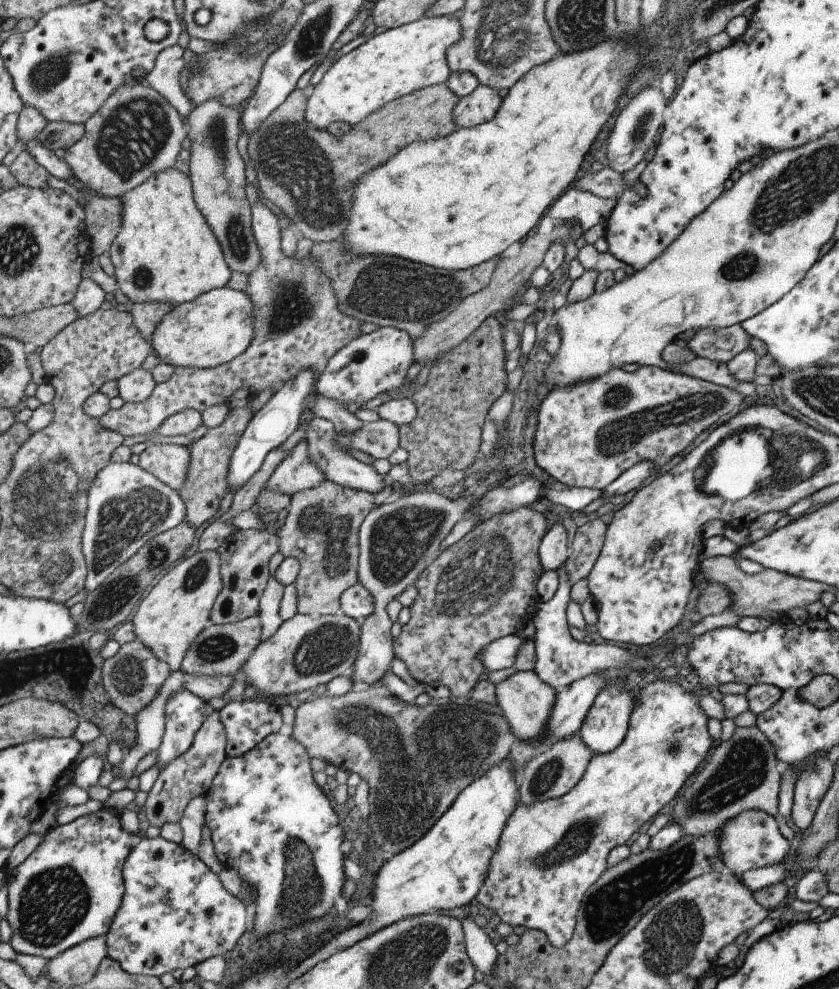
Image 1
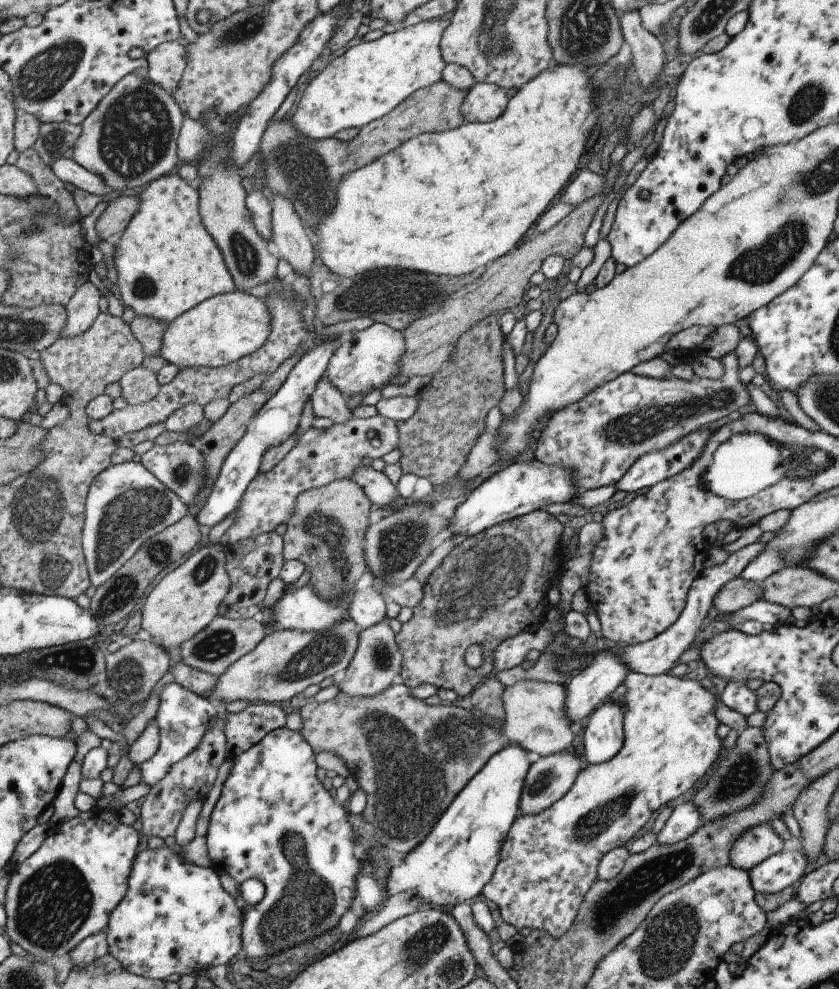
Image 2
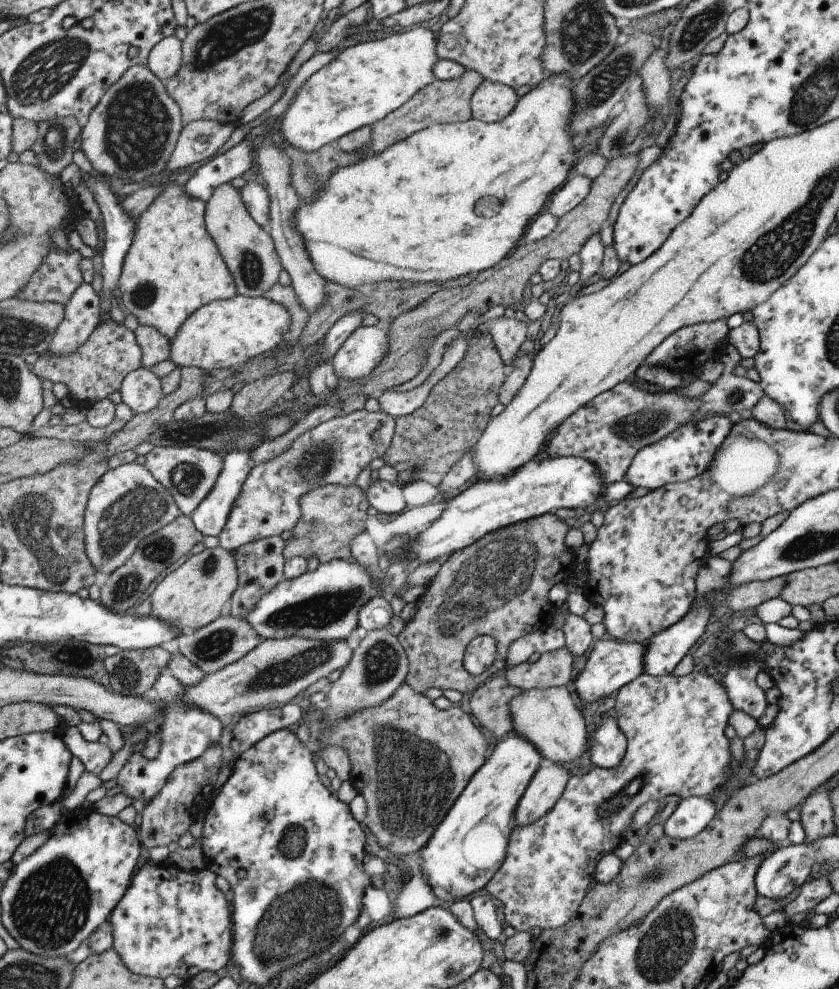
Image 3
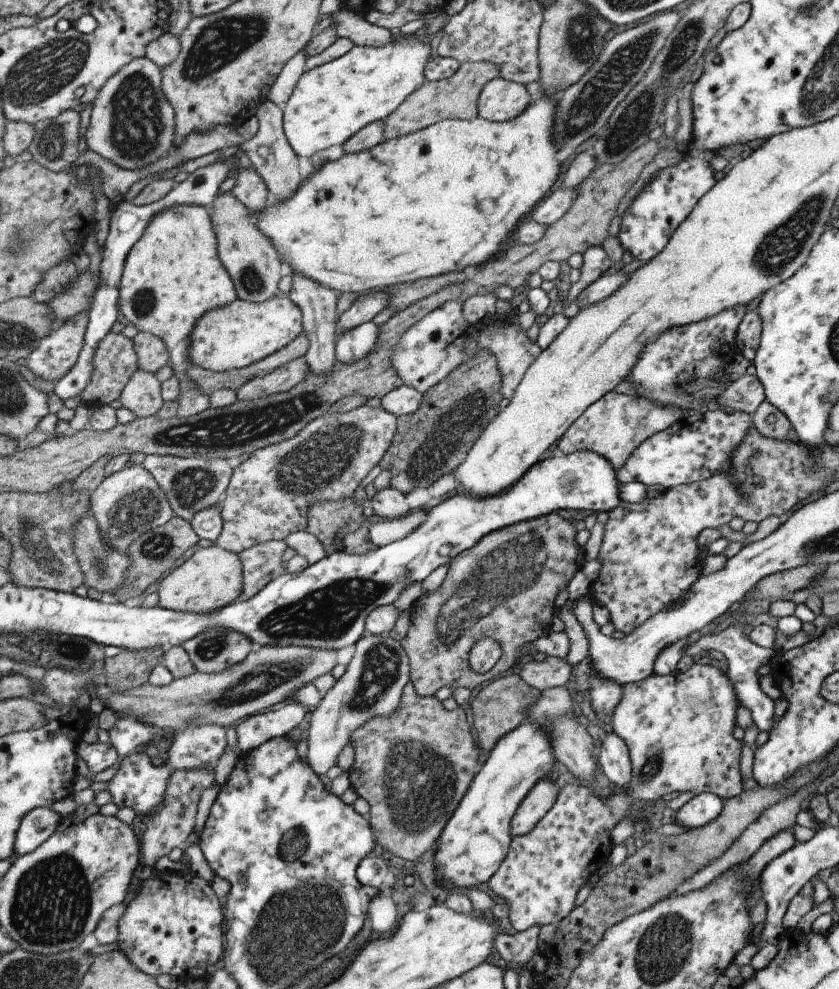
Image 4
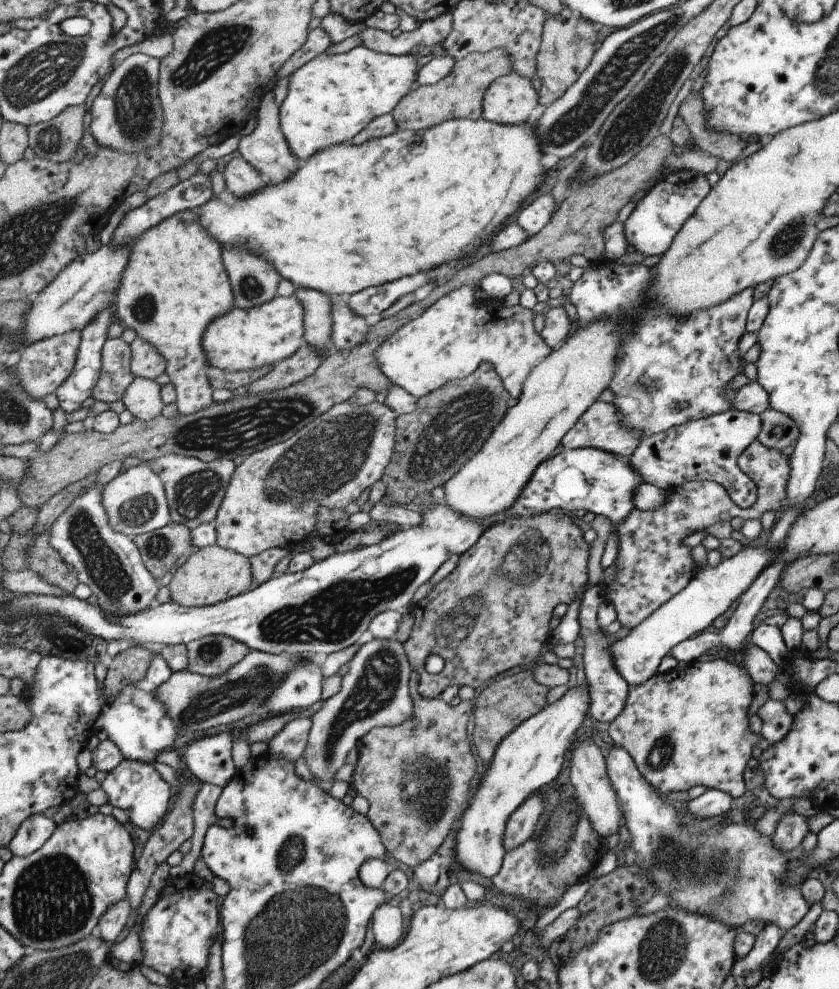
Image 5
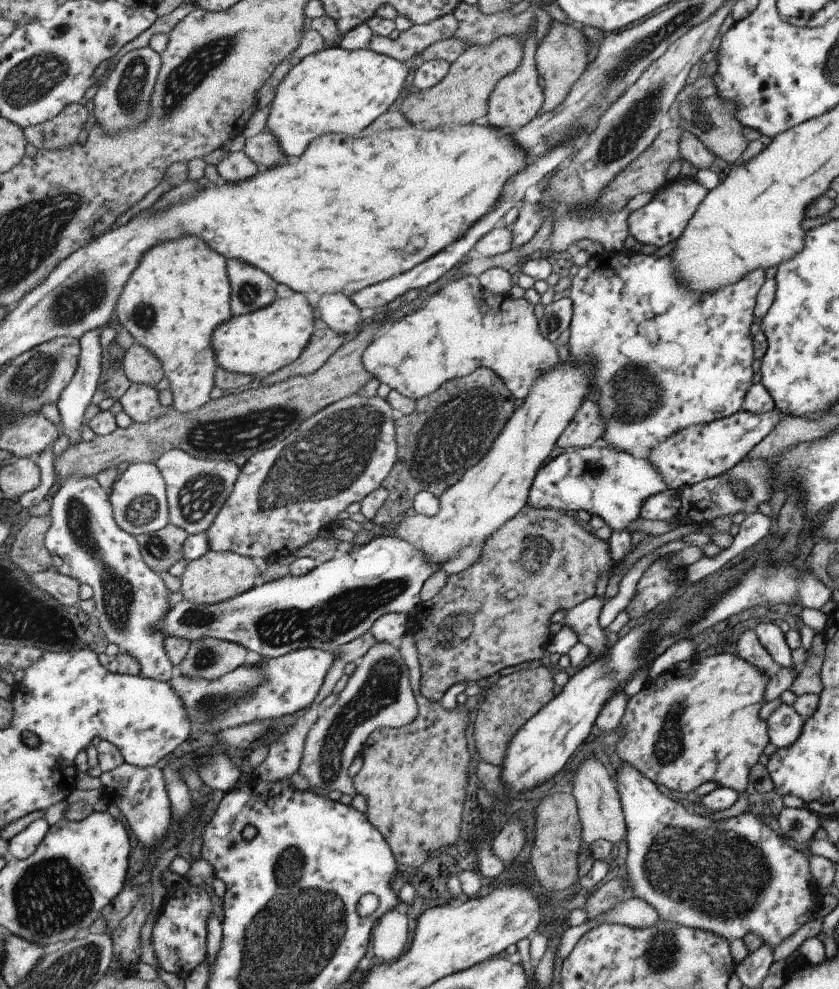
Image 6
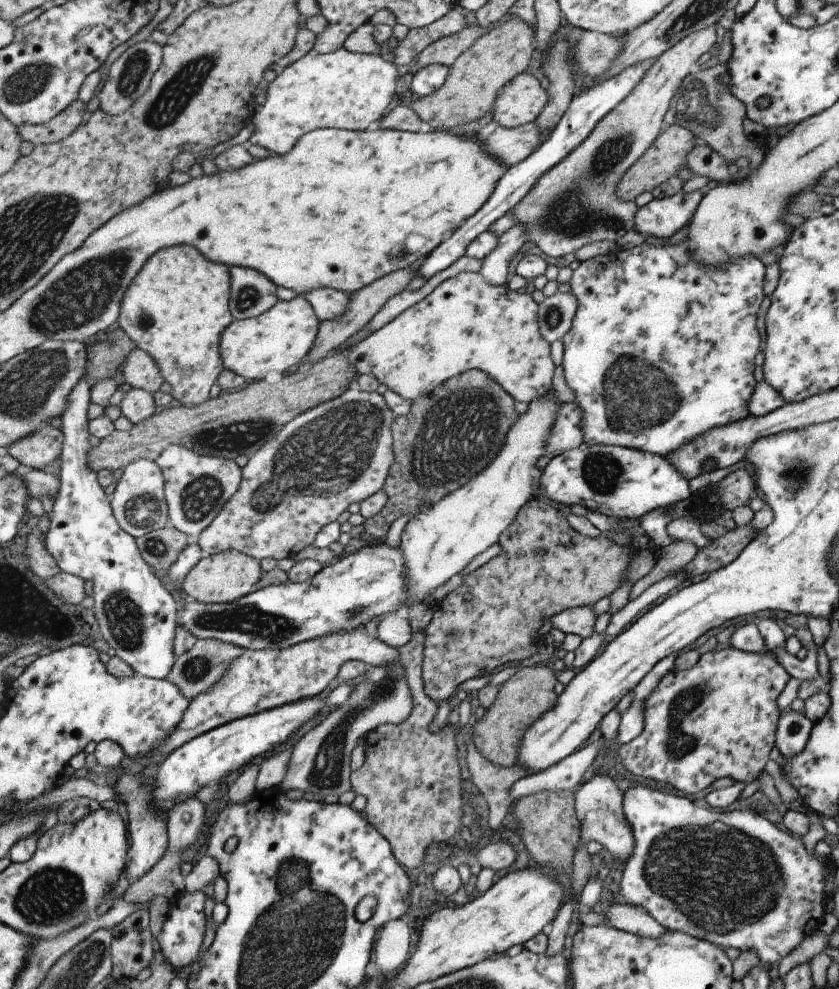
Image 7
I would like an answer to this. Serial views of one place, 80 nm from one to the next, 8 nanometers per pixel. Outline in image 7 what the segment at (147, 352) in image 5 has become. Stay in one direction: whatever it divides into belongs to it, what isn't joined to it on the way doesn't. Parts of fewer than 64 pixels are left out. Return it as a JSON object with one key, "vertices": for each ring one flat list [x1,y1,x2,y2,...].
{"vertices":[[137,347,125,355,121,374,130,388,143,389,151,394,159,391,164,381,155,361]]}

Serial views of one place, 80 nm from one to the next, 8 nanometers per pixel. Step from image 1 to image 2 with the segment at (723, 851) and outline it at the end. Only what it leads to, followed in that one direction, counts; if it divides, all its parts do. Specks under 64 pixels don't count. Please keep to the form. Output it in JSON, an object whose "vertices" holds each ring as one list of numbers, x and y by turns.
{"vertices":[[765,822,745,830,745,834,735,840,729,850,728,864,741,870,750,870,765,858,781,852,785,846,786,843,771,830,769,822]]}

